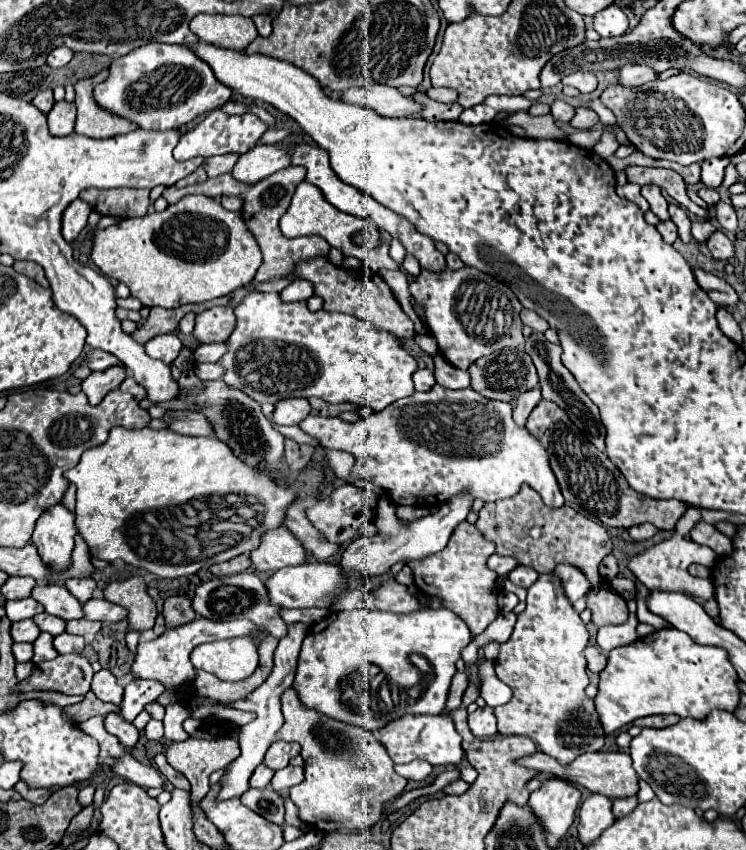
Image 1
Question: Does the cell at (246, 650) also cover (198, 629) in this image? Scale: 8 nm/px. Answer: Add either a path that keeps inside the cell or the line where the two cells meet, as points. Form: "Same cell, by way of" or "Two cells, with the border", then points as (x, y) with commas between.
Two cells, with the border (196, 671), (191, 662), (190, 655), (199, 644), (243, 636), (251, 637)

